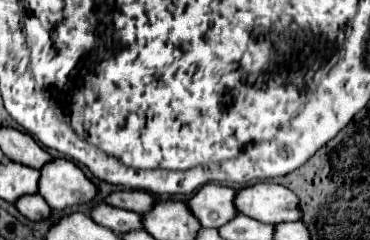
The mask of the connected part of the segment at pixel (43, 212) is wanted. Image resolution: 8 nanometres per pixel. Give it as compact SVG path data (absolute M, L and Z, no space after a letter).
M32 194L32 196L22 196L20 202L16 202L16 208L28 218L28 220L48 220L52 216L52 208L44 202L44 198L40 194Z

